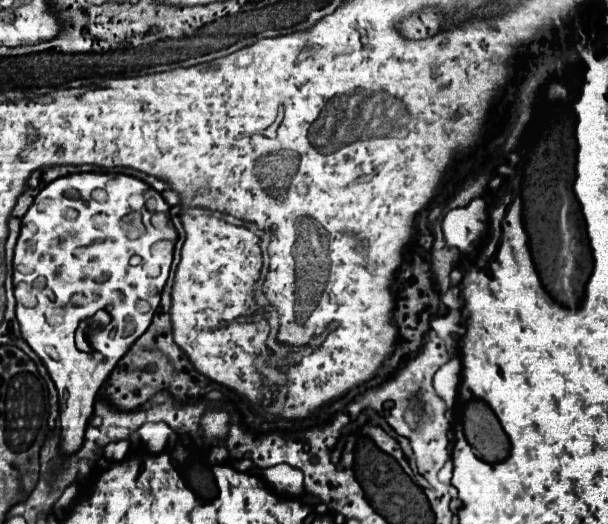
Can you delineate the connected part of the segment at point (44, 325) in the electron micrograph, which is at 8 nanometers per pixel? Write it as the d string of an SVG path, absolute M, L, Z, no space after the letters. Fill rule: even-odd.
M86 172L86 174L70 174L70 176L62 176L54 182L50 182L34 200L34 204L30 206L30 210L26 212L26 216L22 218L22 230L20 230L20 236L18 236L18 242L16 242L16 252L14 252L14 294L16 294L16 320L20 322L20 330L22 330L22 336L24 340L28 342L28 346L42 358L44 366L48 368L50 372L50 378L54 380L56 388L58 388L58 394L60 394L60 454L66 458L66 456L72 456L78 452L78 448L82 446L84 442L84 432L86 432L86 426L88 426L88 420L94 412L94 402L96 402L96 396L98 396L98 390L102 388L102 384L106 382L108 374L112 372L112 368L118 364L118 360L124 356L124 352L136 342L136 338L140 338L158 304L160 304L160 294L162 294L162 288L168 280L168 274L170 274L170 266L172 266L172 252L174 252L174 244L176 244L176 230L170 222L170 214L168 214L168 204L164 202L164 198L152 190L148 184L144 184L142 180L138 178L132 178L132 176L126 176L126 174L110 174L110 172ZM132 256L140 256L142 262L138 266L130 266L130 258ZM100 308L110 308L110 314L114 316L112 320L112 342L110 344L104 344L104 352L92 352L92 354L84 354L76 348L74 344L74 332L78 328L78 322L92 316L96 310Z

